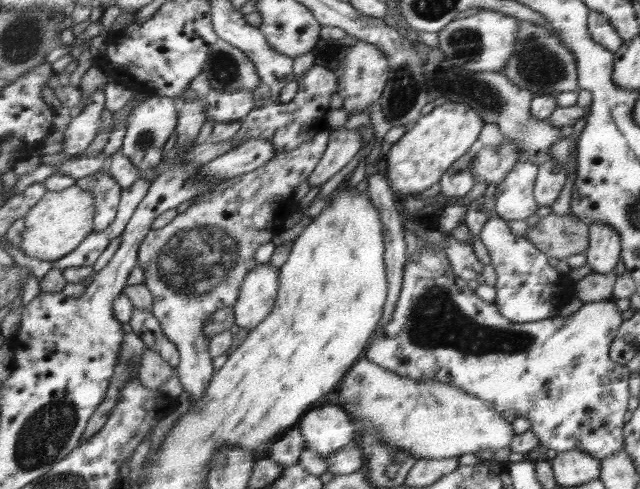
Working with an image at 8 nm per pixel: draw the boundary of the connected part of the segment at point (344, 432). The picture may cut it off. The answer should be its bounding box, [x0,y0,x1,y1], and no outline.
[298,404,356,457]

